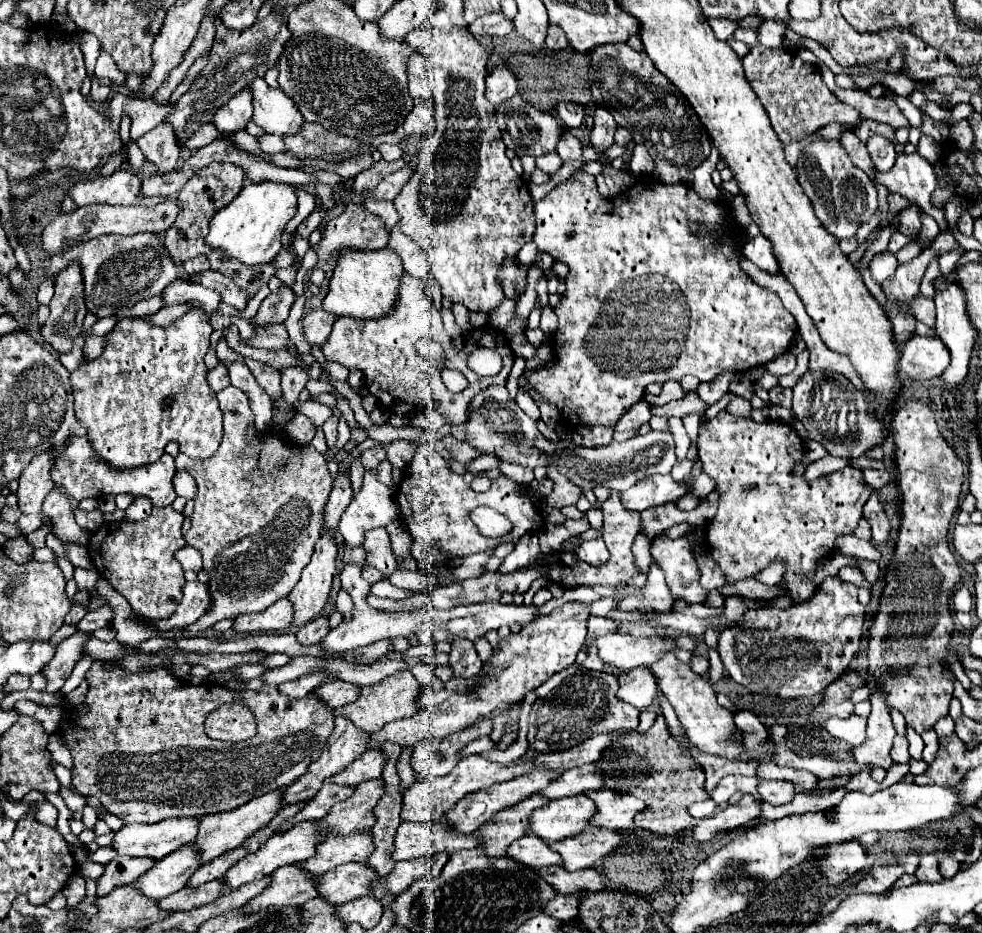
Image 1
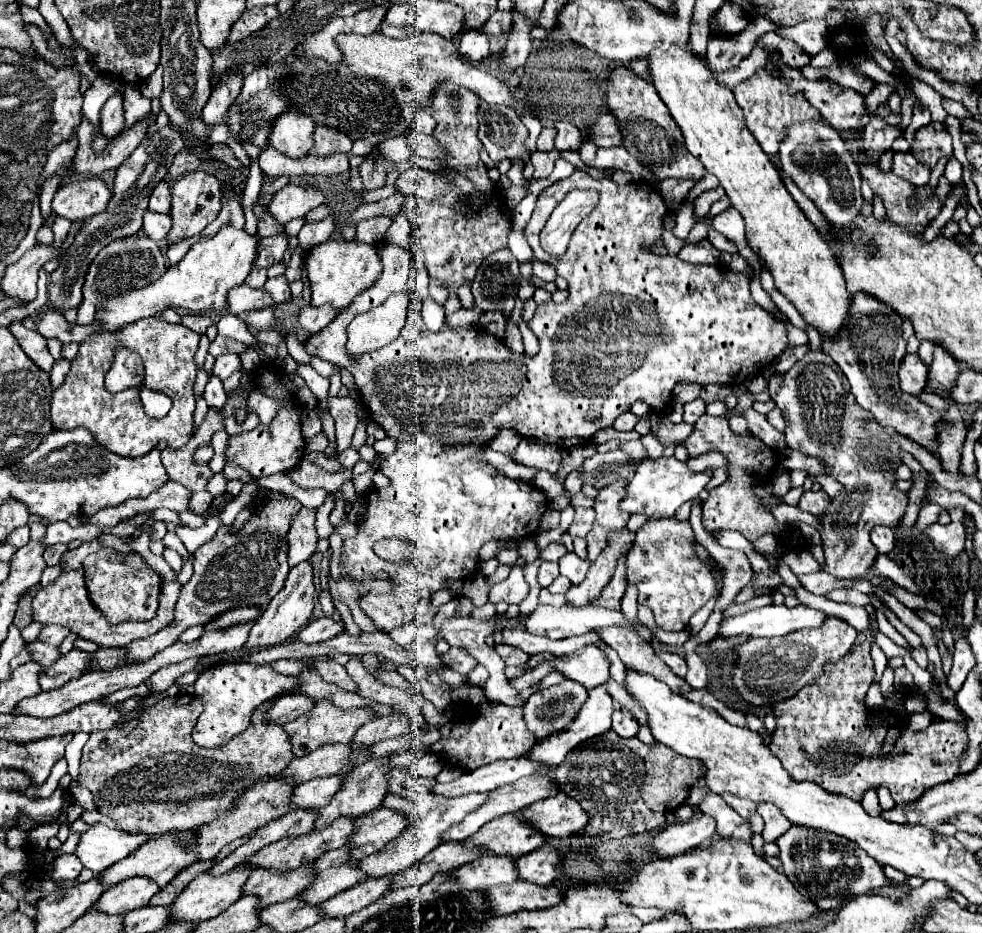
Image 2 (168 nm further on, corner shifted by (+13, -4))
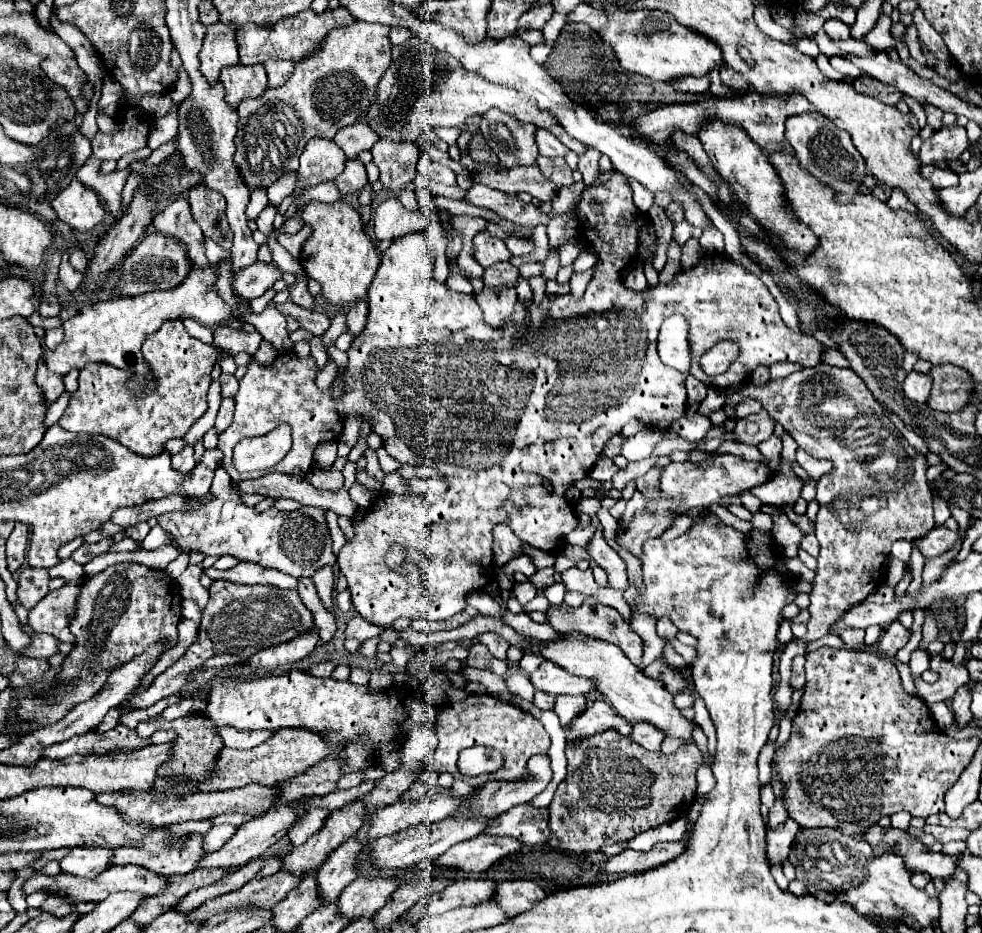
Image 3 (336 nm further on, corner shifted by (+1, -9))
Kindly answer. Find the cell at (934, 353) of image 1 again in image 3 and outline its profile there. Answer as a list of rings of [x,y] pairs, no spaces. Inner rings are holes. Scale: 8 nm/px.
[[[911,370],[903,382],[903,392],[907,398],[911,400],[917,400],[917,402],[925,402],[929,398],[929,392],[931,392],[931,384],[933,384],[933,378],[929,374],[923,374],[923,372],[915,372]]]

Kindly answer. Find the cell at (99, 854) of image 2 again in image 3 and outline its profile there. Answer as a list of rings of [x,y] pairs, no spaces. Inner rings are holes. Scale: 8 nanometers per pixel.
[[[73,848],[61,860],[61,872],[71,876],[93,878],[111,868],[111,860],[115,856],[115,848]]]

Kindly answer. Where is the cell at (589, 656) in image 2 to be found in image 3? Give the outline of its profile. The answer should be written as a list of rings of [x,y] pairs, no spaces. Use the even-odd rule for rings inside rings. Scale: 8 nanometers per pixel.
[[[543,660],[541,666],[531,674],[531,682],[537,690],[543,690],[547,694],[559,696],[559,694],[589,694],[595,690],[595,680],[573,676],[565,672],[559,664],[553,664],[551,660]]]

